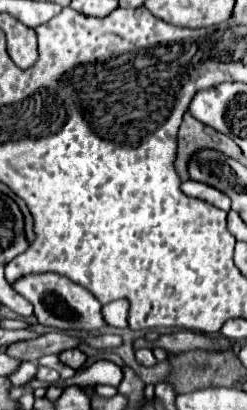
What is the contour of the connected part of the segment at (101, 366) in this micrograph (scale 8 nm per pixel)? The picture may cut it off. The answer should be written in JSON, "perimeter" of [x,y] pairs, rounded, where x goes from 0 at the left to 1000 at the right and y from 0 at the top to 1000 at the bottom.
{"perimeter":[[[393,878],[393,883],[368,888],[360,898],[320,902],[320,907],[312,907],[296,922],[279,922],[279,927],[231,927],[231,932],[194,934],[142,924],[113,932],[105,941],[134,949],[239,941],[239,946],[259,949],[263,941],[279,941],[279,937],[328,937],[328,941],[336,941],[336,937],[368,937],[368,941],[385,941],[385,937],[441,937],[441,941],[466,941],[466,946],[474,946],[474,941],[490,937],[490,927],[498,927],[498,902],[490,902],[474,888],[457,888],[457,883],[441,883],[441,878]]]}

